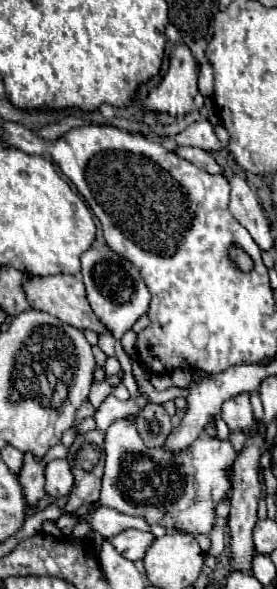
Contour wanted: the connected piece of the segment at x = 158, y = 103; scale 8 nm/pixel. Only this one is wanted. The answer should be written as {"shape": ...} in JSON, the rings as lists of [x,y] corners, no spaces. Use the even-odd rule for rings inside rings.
{"shape":[[[178,44],[170,54],[168,72],[160,80],[160,84],[148,92],[148,96],[140,102],[144,110],[150,112],[166,112],[170,116],[182,116],[192,112],[194,96],[198,94],[196,86],[198,64],[188,46]]]}

